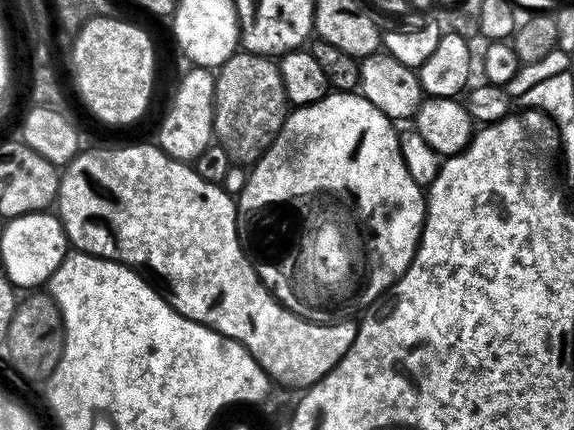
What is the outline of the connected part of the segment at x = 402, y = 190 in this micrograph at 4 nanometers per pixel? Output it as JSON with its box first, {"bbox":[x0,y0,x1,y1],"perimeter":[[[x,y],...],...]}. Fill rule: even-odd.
{"bbox":[236,92,427,298],"perimeter":[[[330,92],[329,96],[323,98],[314,105],[303,105],[294,108],[286,116],[285,126],[278,132],[279,143],[269,146],[271,155],[264,154],[261,160],[252,166],[253,174],[249,177],[249,182],[245,185],[241,197],[236,198],[237,211],[251,211],[253,207],[261,207],[269,201],[281,201],[289,199],[295,195],[305,195],[311,191],[321,189],[347,189],[353,187],[355,191],[355,177],[363,183],[367,183],[365,173],[367,173],[367,151],[359,151],[359,163],[345,163],[347,159],[341,155],[343,143],[337,139],[325,139],[327,135],[323,133],[361,133],[361,137],[371,137],[373,133],[373,199],[361,199],[361,209],[365,215],[365,221],[369,223],[369,255],[371,255],[371,293],[380,298],[385,292],[392,290],[397,284],[398,279],[409,269],[409,264],[413,262],[414,255],[417,254],[417,245],[421,241],[421,231],[425,228],[425,207],[427,204],[427,193],[419,182],[413,178],[413,173],[409,170],[409,165],[405,162],[405,153],[401,150],[401,137],[397,134],[398,126],[390,121],[379,107],[375,107],[366,97],[361,96],[360,92]]]}

